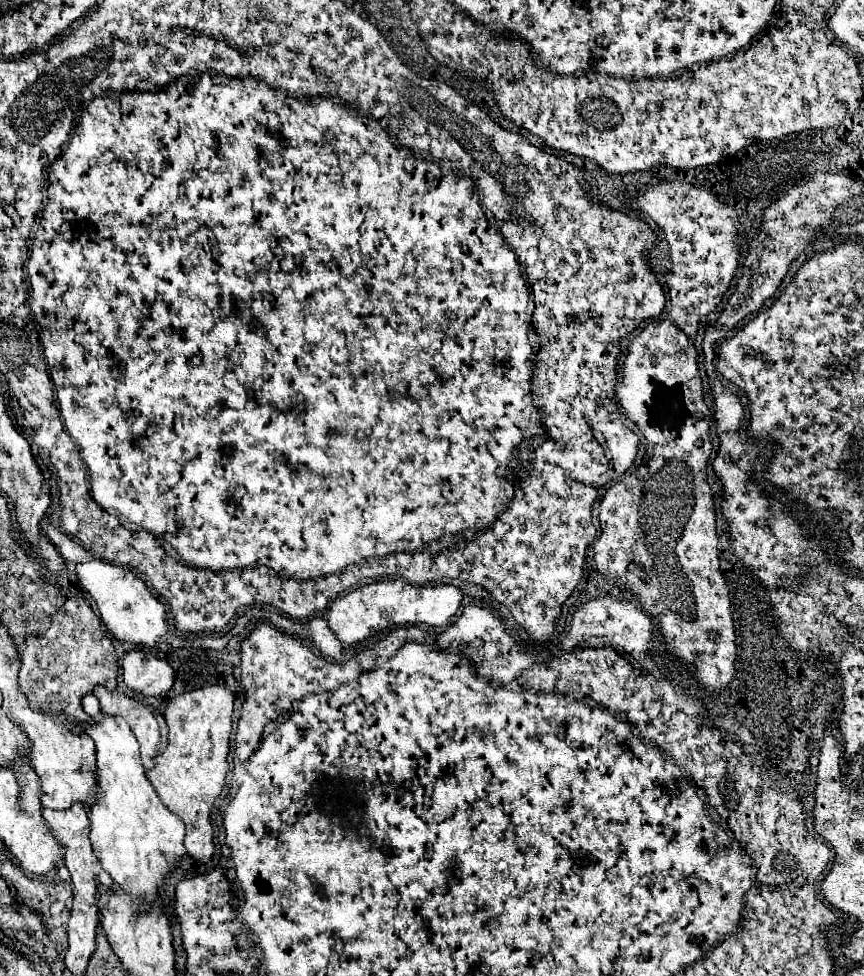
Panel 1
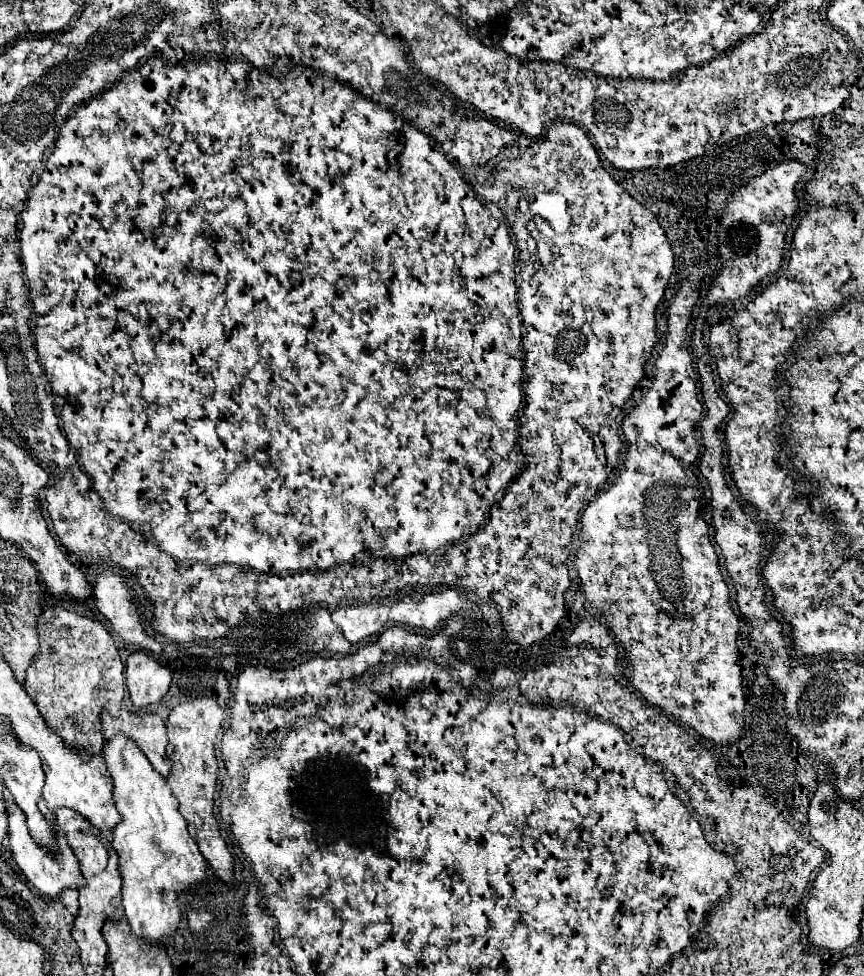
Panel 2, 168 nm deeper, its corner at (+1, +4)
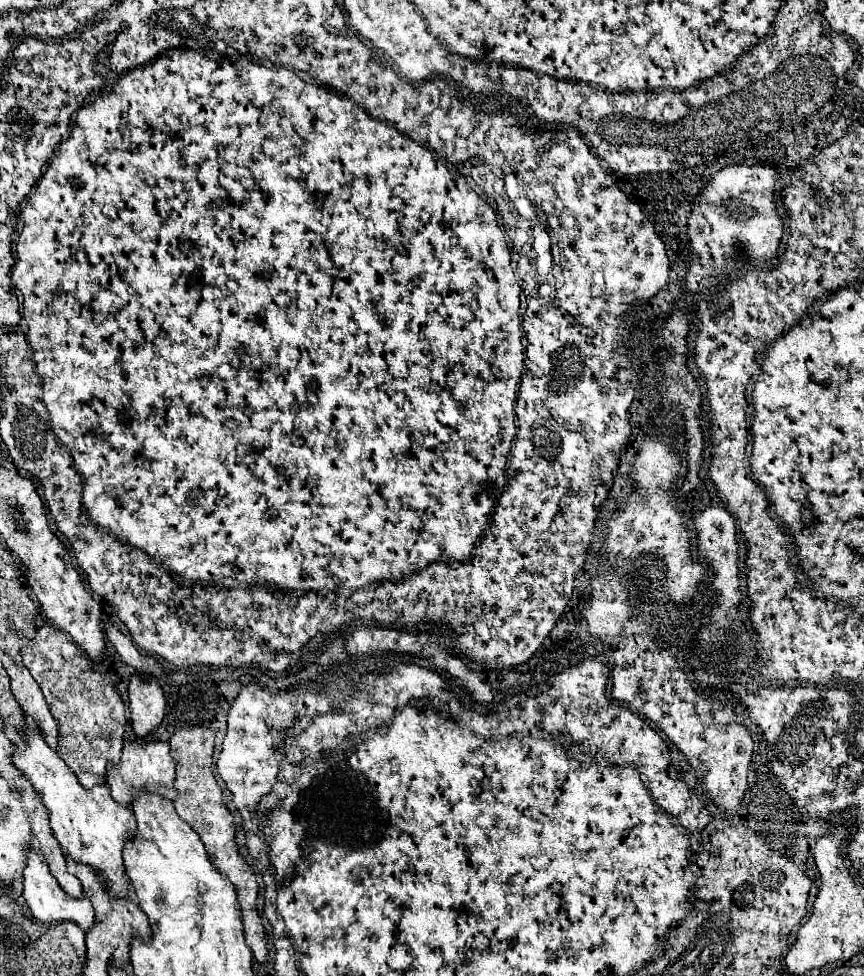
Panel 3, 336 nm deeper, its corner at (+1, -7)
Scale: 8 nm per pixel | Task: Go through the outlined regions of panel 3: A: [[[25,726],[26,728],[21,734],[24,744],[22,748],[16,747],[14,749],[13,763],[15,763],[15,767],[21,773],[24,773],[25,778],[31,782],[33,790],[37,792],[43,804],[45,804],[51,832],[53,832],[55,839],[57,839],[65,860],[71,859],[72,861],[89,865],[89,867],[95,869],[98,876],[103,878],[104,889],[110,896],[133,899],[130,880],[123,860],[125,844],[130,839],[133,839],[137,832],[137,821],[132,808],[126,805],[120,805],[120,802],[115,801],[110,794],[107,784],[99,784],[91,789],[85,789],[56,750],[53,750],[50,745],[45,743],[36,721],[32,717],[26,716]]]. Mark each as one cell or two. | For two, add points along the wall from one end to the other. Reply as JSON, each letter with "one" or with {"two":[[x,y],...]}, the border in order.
{"A":"one"}

